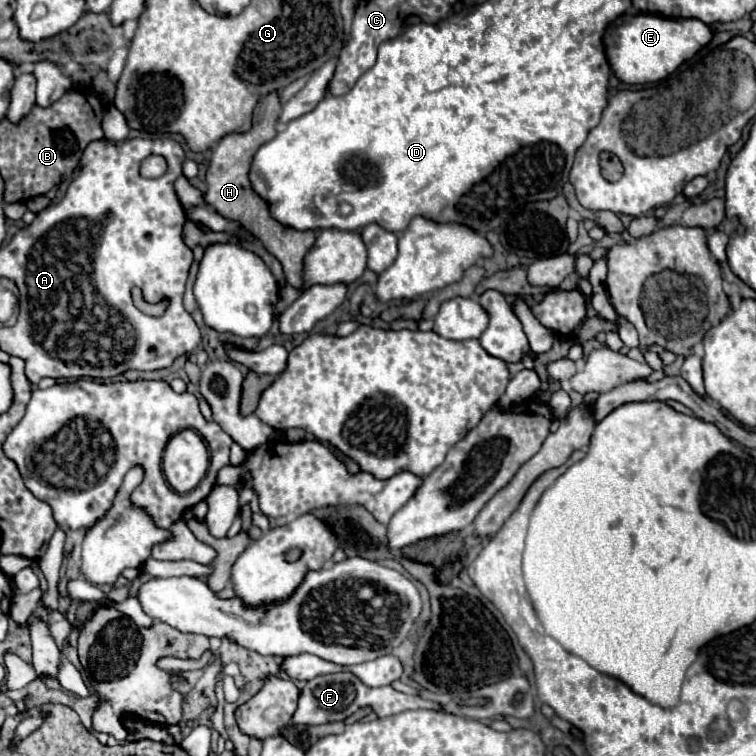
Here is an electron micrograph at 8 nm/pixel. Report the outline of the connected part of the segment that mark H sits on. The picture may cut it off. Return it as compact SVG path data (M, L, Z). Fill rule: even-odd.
M278 91L268 93L266 97L262 97L256 107L254 107L254 125L248 133L244 135L226 135L220 139L220 143L216 145L214 153L212 153L212 161L206 173L206 185L208 191L204 195L206 203L210 203L220 215L240 221L244 225L244 229L254 235L256 239L260 239L264 243L264 247L282 263L284 267L284 275L286 275L286 283L292 285L294 289L302 287L302 269L304 269L304 257L310 251L310 247L316 241L316 231L306 229L306 231L298 231L292 227L282 225L280 221L276 221L270 213L268 201L262 199L250 185L250 165L252 165L252 157L254 153L266 143L270 141L270 137L274 137L276 133L276 123L282 111L282 103L280 103L280 95Z

